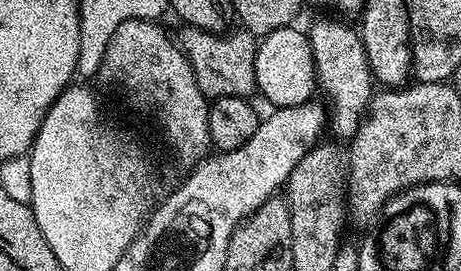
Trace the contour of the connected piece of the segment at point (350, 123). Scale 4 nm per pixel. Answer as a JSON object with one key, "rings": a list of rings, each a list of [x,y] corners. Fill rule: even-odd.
{"rings":[[[322,18],[308,29],[310,47],[314,57],[314,76],[319,91],[326,93],[328,103],[328,130],[338,138],[349,140],[358,130],[366,107],[376,93],[376,83],[370,72],[368,56],[364,52],[361,33],[346,22]]]}

